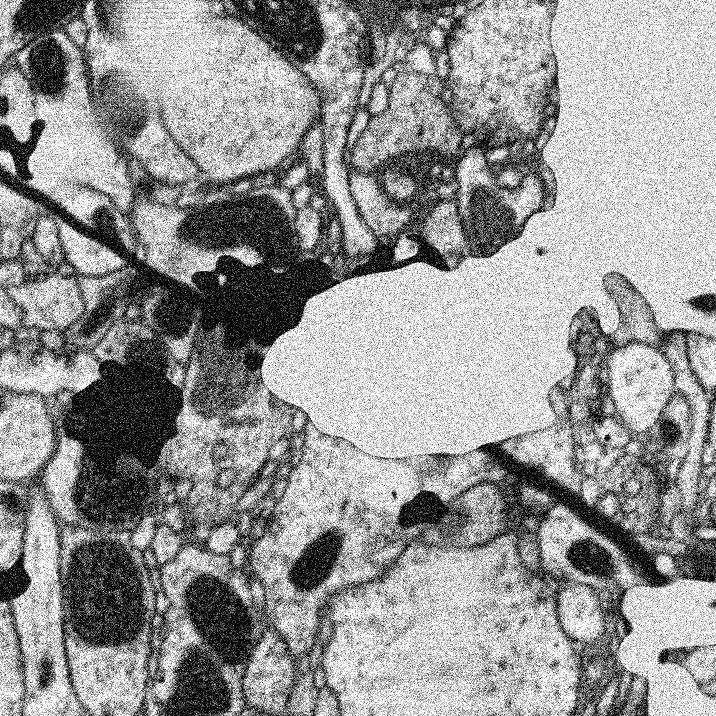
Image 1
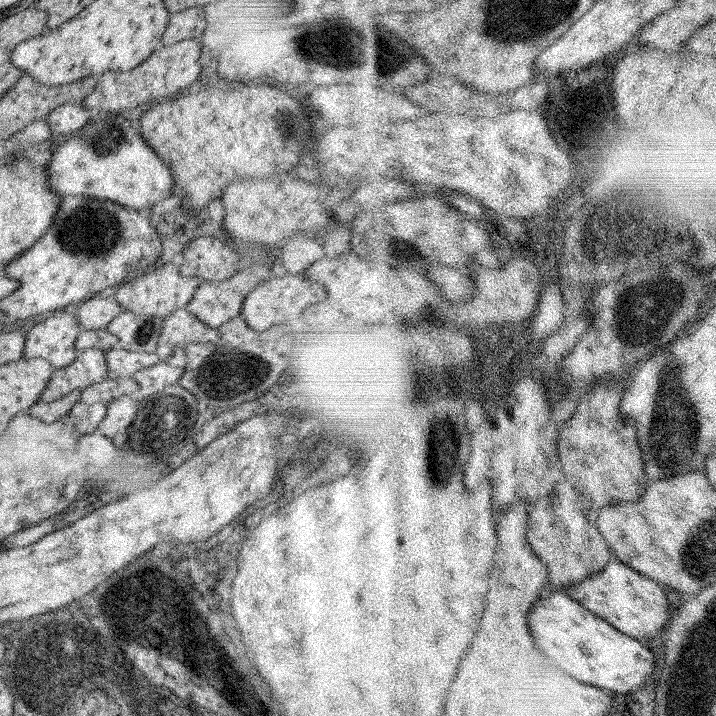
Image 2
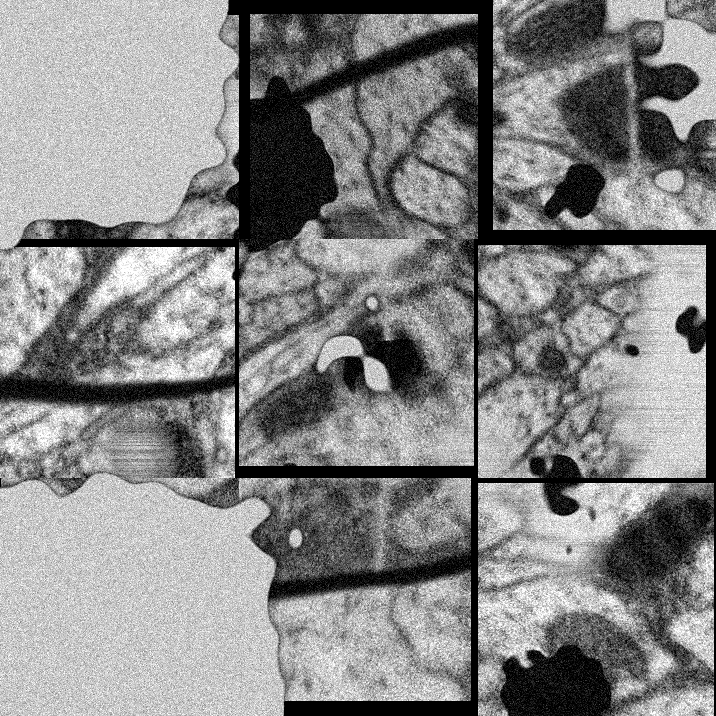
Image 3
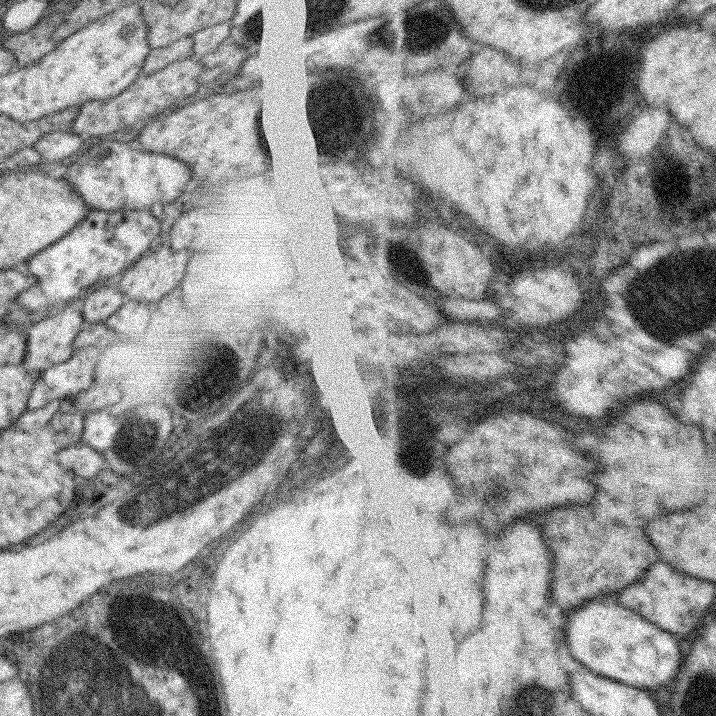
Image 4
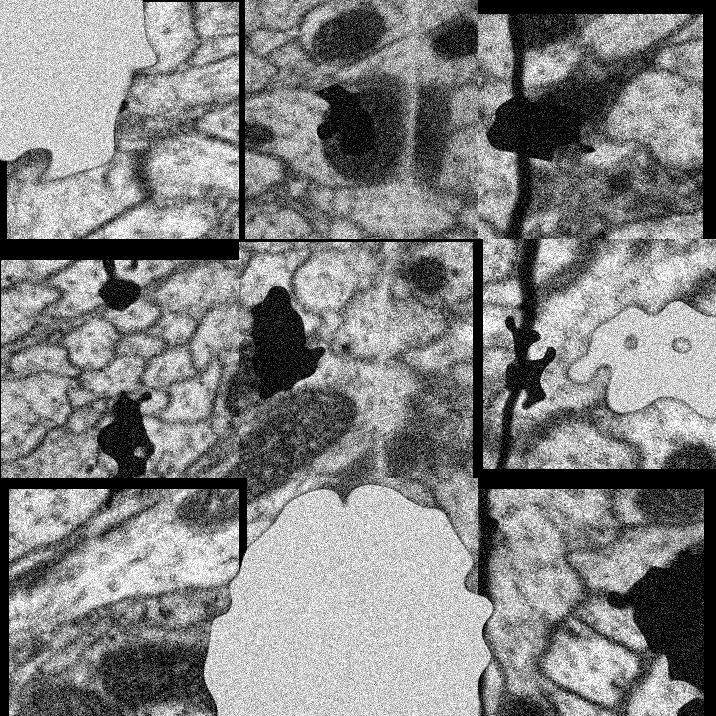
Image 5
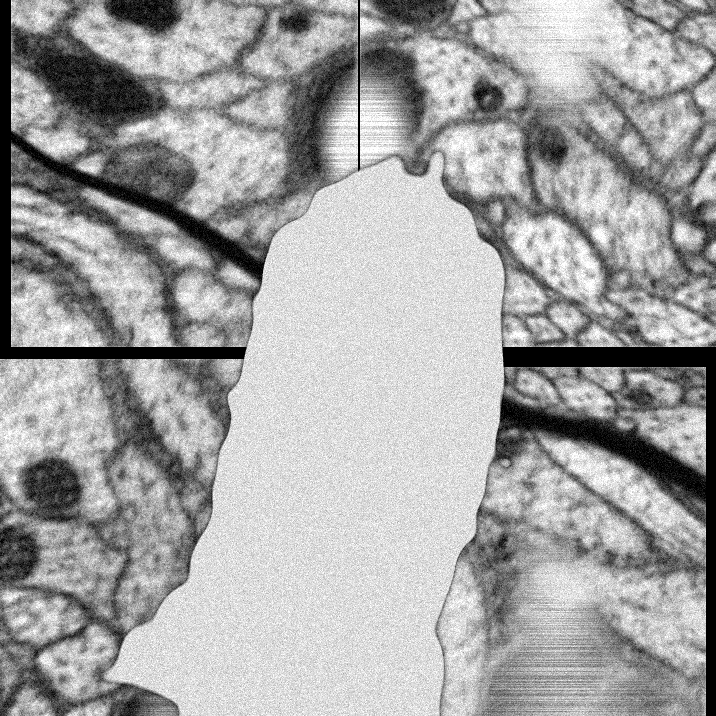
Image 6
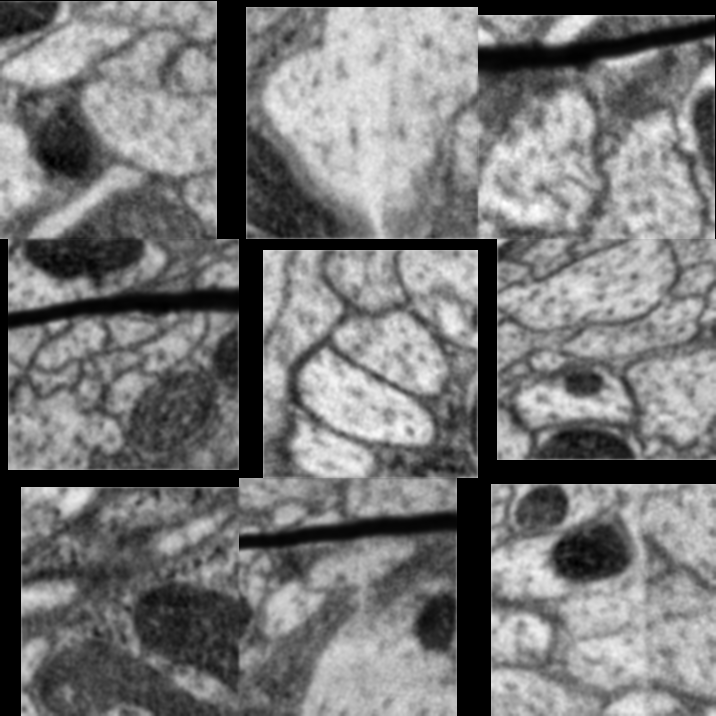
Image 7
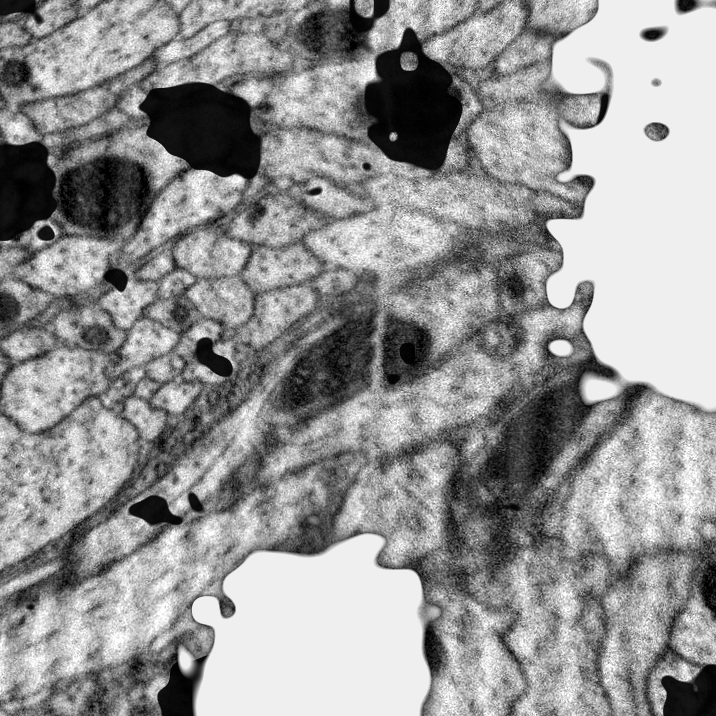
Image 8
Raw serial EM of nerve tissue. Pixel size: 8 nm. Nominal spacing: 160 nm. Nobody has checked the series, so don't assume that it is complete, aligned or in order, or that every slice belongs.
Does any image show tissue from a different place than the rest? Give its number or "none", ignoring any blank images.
1

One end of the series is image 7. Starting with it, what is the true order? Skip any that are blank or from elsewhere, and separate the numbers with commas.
7, 2, 4, 5, 6, 3, 8

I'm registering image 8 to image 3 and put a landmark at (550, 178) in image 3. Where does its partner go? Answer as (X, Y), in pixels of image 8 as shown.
(305, 174)

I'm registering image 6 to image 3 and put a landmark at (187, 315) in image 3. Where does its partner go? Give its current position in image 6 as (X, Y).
(536, 501)

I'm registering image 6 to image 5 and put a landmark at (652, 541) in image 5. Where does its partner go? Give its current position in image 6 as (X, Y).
(55, 522)

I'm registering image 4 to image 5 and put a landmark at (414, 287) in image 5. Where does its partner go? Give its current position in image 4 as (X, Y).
(411, 283)

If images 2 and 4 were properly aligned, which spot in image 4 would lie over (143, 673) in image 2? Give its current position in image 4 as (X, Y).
(143, 678)

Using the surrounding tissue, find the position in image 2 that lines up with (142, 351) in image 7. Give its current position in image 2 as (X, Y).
(130, 379)

